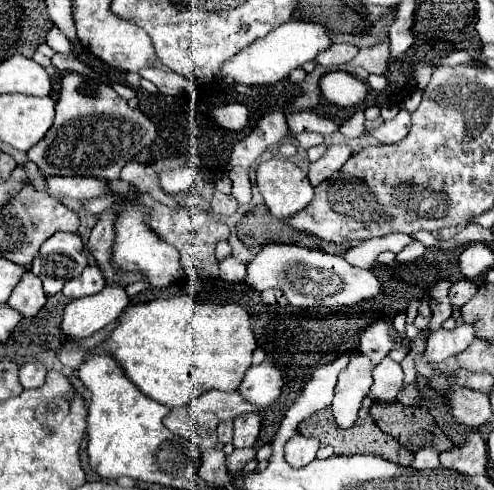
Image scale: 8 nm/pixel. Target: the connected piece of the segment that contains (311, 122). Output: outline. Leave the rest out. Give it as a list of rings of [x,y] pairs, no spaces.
[[[308,111],[288,113],[286,125],[288,125],[290,135],[302,133],[302,131],[316,131],[316,133],[328,135],[328,133],[334,133],[338,129],[338,125],[334,121],[330,121],[326,117],[318,117],[316,113],[308,113]]]

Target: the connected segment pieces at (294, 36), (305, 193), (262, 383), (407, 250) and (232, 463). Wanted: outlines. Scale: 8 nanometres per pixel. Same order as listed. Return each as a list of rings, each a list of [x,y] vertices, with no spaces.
[[[290,19],[288,23],[282,23],[270,35],[250,43],[250,47],[244,47],[234,55],[234,59],[226,59],[222,67],[218,69],[218,79],[222,83],[242,83],[242,85],[270,85],[276,81],[282,81],[288,77],[292,69],[298,69],[300,65],[314,59],[320,51],[330,47],[330,37],[326,35],[326,29],[317,23],[306,23],[298,19]]]
[[[266,159],[256,171],[258,191],[264,197],[266,207],[276,219],[290,219],[300,213],[314,197],[306,173],[288,159]]]
[[[266,359],[260,365],[252,365],[246,371],[238,393],[258,407],[268,407],[280,397],[282,385],[284,385],[282,373],[278,371],[278,367],[274,367],[274,361]]]
[[[412,241],[410,245],[406,245],[400,253],[396,253],[396,261],[398,263],[404,263],[404,261],[414,261],[414,259],[418,259],[418,257],[422,257],[424,255],[424,251],[426,251],[426,247],[420,243],[420,241]]]
[[[234,449],[232,451],[232,455],[228,455],[226,457],[226,467],[230,469],[230,471],[240,471],[250,459],[254,459],[254,455],[256,455],[256,449],[244,449],[244,451],[238,451],[238,449]]]

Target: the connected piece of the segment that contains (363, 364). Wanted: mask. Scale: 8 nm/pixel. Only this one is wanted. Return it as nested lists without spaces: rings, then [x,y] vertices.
[[[356,355],[350,365],[340,371],[332,401],[332,413],[340,427],[346,429],[356,423],[360,403],[370,393],[372,369],[374,365],[370,359],[366,359],[366,355]]]

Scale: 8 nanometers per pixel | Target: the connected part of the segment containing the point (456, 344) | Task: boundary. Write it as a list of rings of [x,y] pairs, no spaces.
[[[460,323],[454,331],[438,329],[430,333],[424,357],[430,363],[442,363],[450,355],[462,353],[472,341],[474,341],[474,325],[470,323]]]

